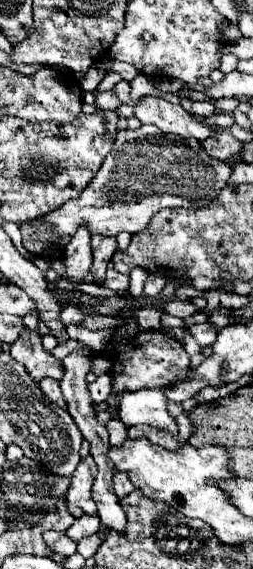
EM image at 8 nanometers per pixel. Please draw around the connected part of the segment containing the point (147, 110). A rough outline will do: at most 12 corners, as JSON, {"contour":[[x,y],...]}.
{"contour":[[155,95],[135,103],[135,117],[163,133],[195,137],[213,135],[193,121],[179,103]]}

